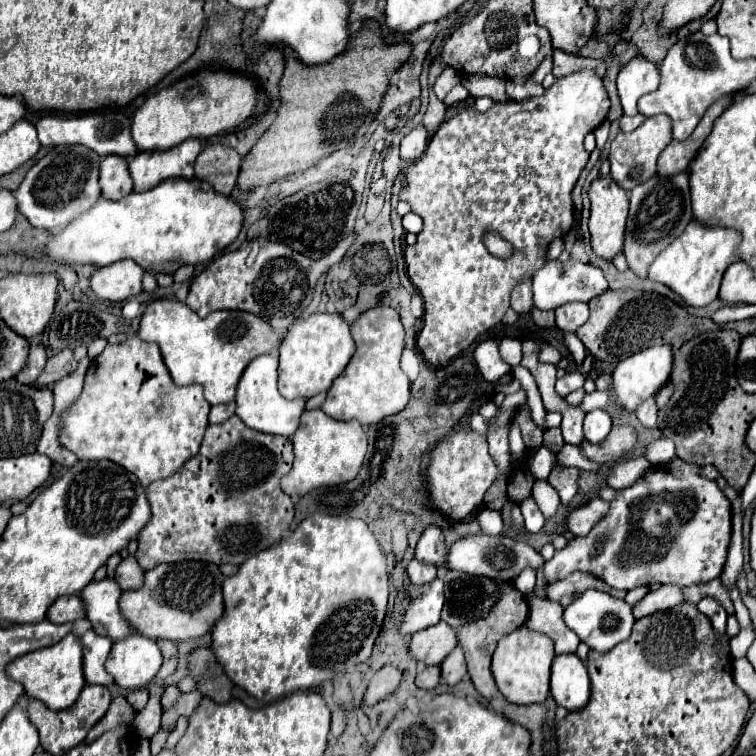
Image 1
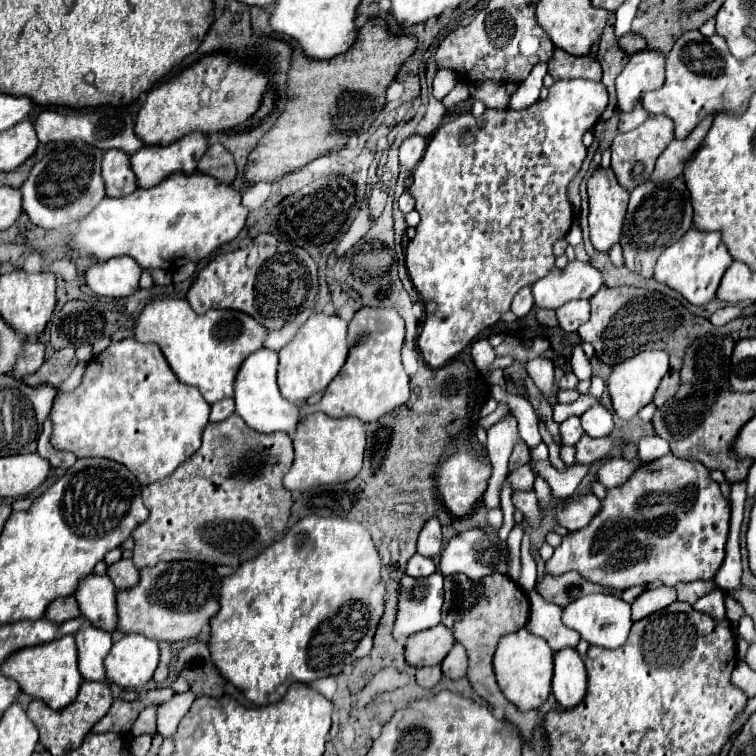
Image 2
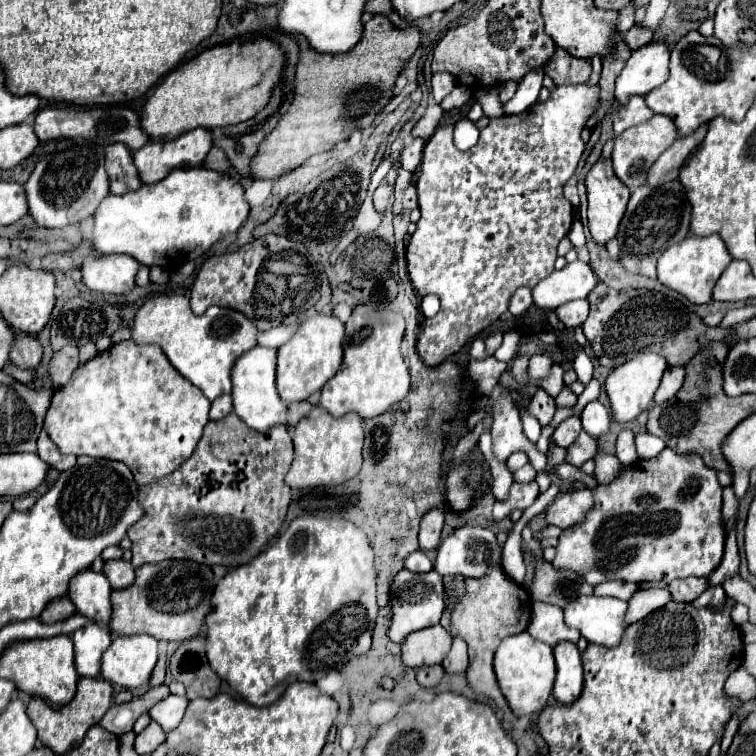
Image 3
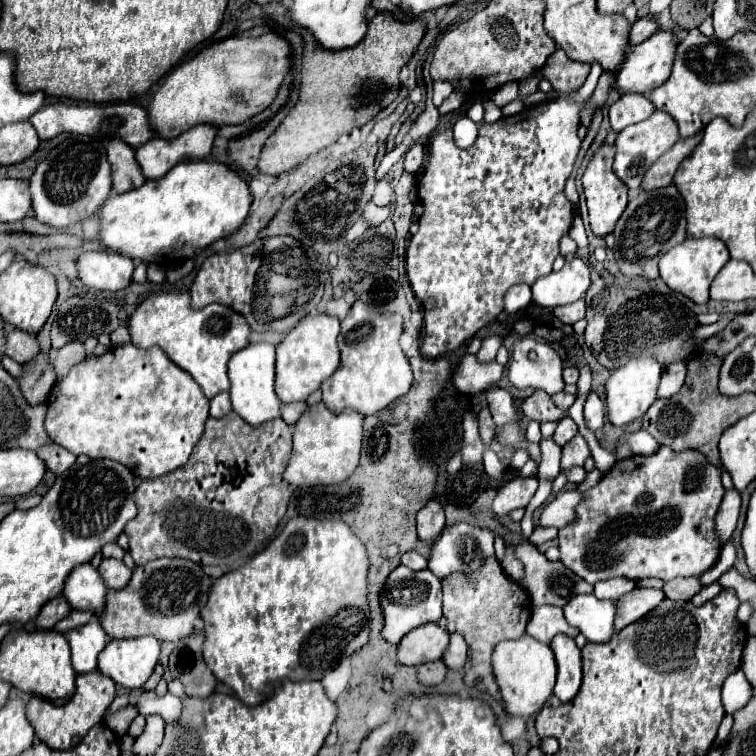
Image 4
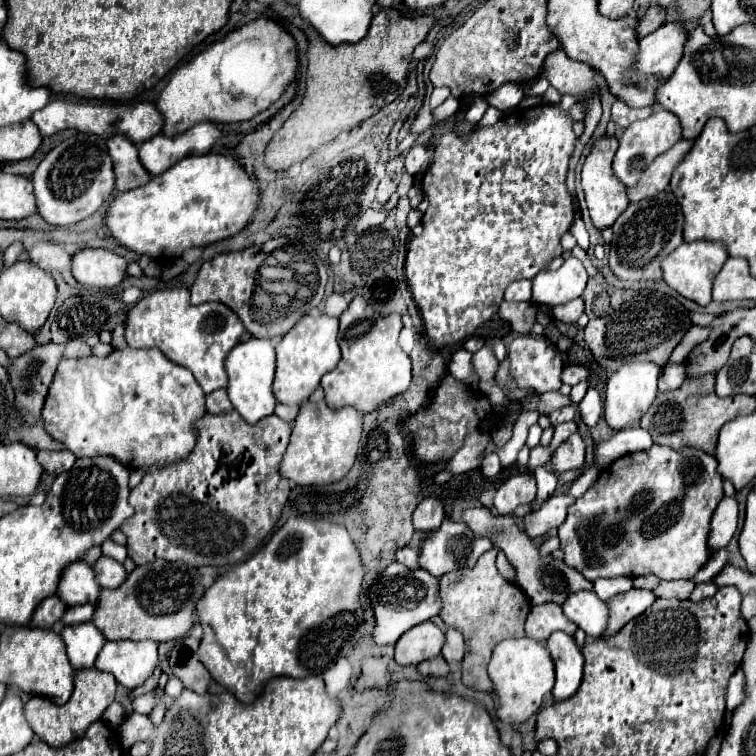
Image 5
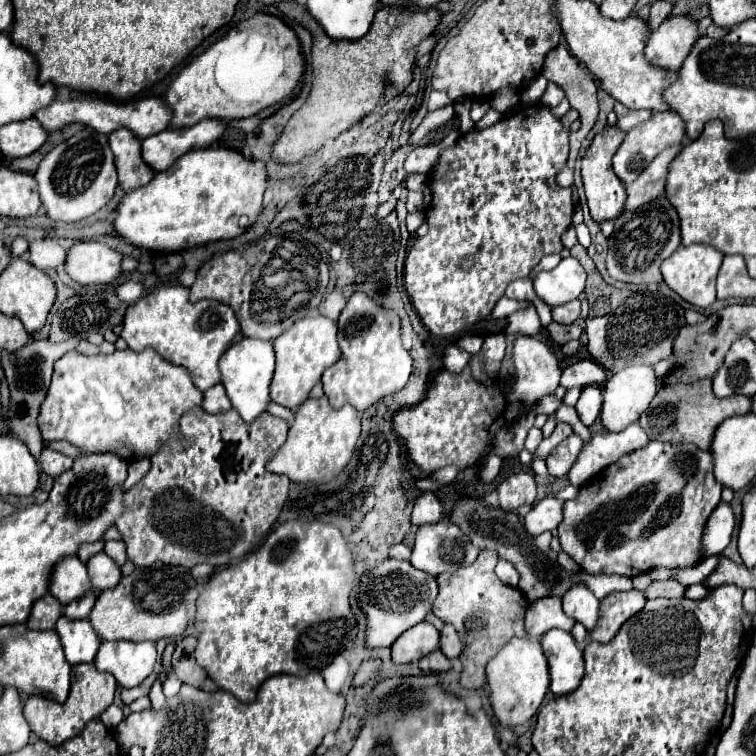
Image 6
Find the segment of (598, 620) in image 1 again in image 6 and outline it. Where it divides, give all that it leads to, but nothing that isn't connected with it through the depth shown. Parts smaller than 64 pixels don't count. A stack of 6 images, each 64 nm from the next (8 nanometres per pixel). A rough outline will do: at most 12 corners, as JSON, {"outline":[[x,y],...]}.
{"outline":[[586,586],[564,596],[566,616],[588,632],[600,620],[600,600]]}

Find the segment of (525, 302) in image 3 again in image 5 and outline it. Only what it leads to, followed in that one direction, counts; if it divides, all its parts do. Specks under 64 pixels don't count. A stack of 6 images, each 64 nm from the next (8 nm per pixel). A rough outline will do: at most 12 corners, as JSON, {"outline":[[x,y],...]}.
{"outline":[[530,280],[506,288],[506,302],[530,302]]}

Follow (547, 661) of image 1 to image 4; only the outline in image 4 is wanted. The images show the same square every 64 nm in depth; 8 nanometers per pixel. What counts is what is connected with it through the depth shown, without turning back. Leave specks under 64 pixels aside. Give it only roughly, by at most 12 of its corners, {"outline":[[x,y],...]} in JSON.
{"outline":[[502,640],[492,670],[510,716],[542,710],[556,684],[552,648]]}

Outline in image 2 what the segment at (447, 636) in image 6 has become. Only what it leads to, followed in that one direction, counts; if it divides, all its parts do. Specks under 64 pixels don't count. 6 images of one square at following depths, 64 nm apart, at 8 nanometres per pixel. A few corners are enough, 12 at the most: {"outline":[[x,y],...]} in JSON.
{"outline":[[462,644],[444,658],[442,674],[448,680],[466,676],[468,660]]}

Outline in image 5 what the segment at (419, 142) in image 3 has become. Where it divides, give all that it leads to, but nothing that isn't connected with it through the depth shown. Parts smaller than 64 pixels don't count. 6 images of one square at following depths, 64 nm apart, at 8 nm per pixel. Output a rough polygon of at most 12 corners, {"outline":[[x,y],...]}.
{"outline":[[414,144],[404,158],[408,174],[424,172],[432,148]]}

